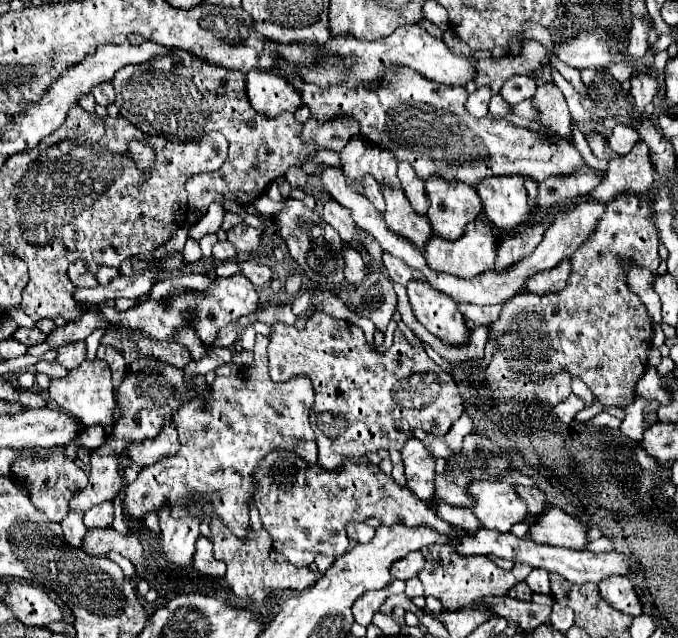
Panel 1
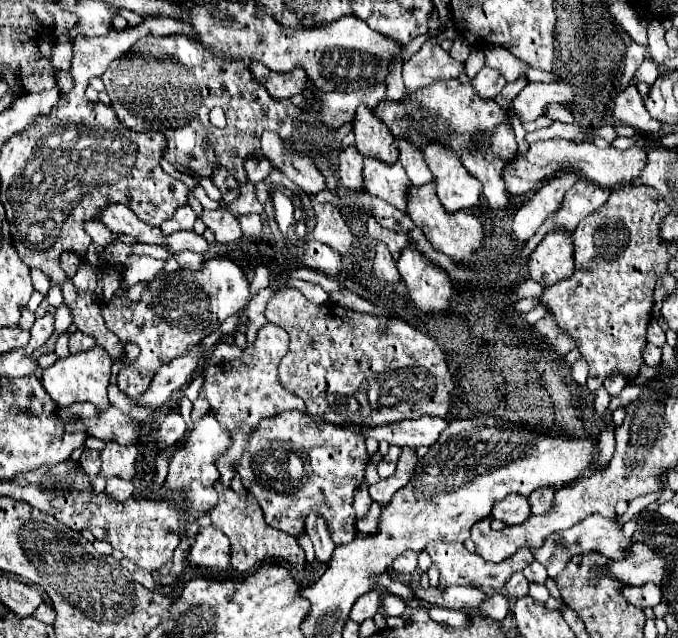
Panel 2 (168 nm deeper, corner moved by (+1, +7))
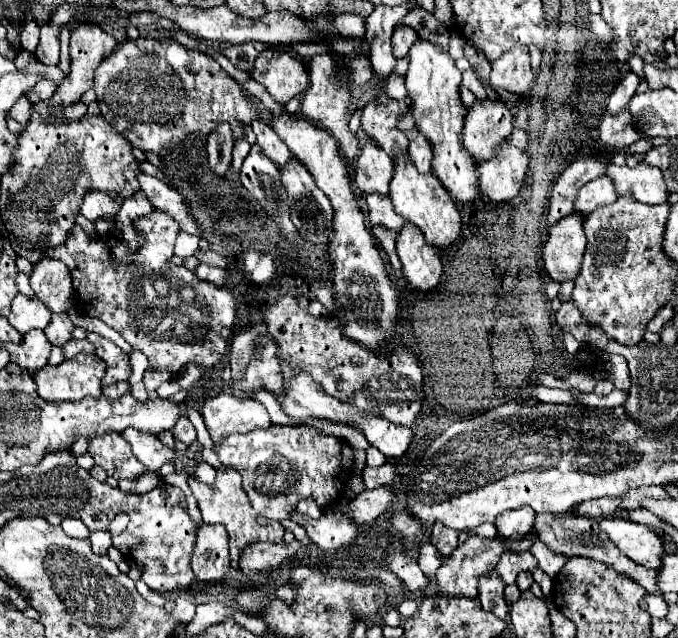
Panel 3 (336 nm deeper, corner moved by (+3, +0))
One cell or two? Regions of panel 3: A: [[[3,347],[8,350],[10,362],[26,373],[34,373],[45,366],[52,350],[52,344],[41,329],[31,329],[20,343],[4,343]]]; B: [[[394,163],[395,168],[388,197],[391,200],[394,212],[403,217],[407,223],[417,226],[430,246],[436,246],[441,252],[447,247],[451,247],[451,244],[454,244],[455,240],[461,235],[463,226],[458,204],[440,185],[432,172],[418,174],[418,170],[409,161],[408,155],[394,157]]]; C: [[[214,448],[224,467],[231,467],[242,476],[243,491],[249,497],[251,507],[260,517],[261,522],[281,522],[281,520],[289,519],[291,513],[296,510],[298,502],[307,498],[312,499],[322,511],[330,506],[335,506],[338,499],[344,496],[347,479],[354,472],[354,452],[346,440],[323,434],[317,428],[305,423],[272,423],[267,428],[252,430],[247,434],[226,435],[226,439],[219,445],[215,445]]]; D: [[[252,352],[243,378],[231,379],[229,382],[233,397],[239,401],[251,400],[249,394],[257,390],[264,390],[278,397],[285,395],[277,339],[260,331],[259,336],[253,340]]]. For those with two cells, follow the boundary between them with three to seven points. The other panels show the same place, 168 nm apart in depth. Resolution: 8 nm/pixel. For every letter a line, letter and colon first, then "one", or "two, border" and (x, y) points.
A: one
B: one
C: one
D: one

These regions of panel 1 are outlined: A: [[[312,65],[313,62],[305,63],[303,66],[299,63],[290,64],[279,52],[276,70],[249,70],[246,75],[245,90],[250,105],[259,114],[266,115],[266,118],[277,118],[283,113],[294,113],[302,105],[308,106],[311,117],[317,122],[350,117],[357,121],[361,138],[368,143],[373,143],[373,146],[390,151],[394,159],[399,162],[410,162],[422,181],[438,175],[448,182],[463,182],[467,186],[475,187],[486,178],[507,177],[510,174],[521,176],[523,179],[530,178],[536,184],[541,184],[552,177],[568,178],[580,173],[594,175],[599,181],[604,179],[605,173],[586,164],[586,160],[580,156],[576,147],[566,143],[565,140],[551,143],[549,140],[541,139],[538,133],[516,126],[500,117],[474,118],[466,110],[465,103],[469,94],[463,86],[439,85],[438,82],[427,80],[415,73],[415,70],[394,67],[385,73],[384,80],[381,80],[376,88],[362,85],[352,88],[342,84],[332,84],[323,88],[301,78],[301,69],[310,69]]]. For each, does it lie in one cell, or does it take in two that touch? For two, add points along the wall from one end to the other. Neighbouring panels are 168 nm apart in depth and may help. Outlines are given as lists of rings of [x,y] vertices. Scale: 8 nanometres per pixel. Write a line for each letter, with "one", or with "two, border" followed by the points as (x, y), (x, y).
A: two, border (276, 69), (296, 88), (302, 104)

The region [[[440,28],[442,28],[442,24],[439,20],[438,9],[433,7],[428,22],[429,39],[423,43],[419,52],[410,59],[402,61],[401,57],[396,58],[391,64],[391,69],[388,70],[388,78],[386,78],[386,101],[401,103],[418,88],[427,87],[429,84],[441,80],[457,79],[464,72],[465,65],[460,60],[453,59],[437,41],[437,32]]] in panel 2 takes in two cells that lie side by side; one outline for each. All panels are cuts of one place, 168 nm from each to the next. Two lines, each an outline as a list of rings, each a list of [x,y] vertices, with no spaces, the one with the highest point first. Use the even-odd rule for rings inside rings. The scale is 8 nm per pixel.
[[[433,7],[428,22],[429,39],[417,54],[403,61],[402,80],[409,94],[437,81],[457,79],[465,70],[465,65],[460,60],[453,59],[437,41],[440,28],[442,24],[438,9]]]
[[[401,57],[396,58],[391,64],[391,69],[388,70],[388,78],[386,78],[386,101],[391,101],[391,103],[401,103],[402,100],[406,100],[410,95],[402,80],[402,65],[403,61]]]

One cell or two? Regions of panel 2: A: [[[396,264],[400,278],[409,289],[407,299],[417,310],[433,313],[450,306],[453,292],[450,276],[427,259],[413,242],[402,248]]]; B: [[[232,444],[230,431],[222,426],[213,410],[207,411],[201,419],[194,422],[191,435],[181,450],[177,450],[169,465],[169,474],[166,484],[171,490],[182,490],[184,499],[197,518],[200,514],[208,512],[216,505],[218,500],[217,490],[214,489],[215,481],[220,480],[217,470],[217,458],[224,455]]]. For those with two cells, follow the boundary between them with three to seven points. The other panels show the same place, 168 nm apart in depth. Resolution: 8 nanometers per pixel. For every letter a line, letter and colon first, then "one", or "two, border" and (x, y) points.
A: one
B: one

